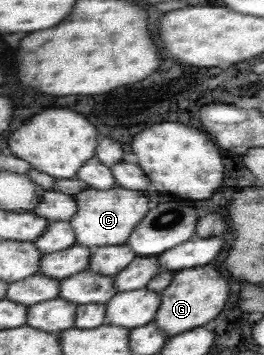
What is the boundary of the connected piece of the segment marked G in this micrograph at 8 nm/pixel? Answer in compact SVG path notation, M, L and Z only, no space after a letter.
M214 265L183 269L174 272L171 284L161 292L161 304L152 322L170 338L178 333L209 324L211 319L215 319L221 313L223 305L227 303L227 297L229 297L227 281L221 277L221 273Z

